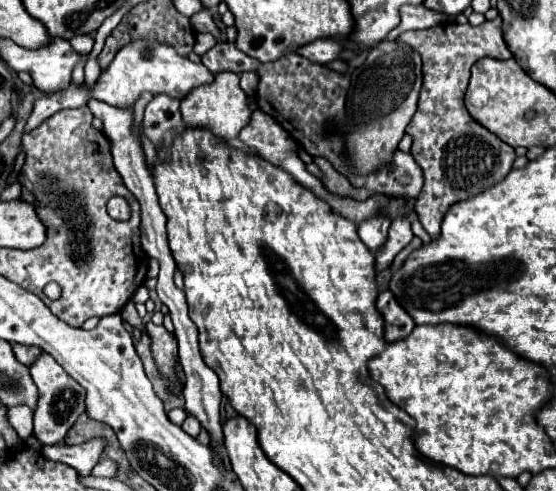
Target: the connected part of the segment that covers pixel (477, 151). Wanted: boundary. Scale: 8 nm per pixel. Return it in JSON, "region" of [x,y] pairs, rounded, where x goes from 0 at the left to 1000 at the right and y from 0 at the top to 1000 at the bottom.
{"region":[[[897,35],[872,43],[862,55],[844,47],[797,47],[761,63],[732,63],[718,84],[736,88],[761,116],[757,202],[750,230],[732,259],[732,271],[743,279],[739,316],[764,360],[757,393],[743,405],[743,426],[764,470],[775,483],[790,483],[804,422],[897,373],[923,340],[926,303],[844,238],[833,210],[847,132],[872,112],[887,120],[919,120],[919,104],[905,84]]]}

